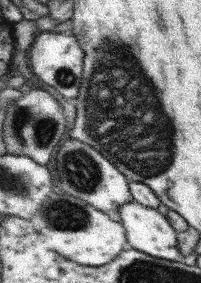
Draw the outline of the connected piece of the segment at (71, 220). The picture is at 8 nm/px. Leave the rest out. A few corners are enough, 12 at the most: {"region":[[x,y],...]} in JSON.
{"region":[[67,193],[32,218],[53,248],[85,266],[113,263],[121,220]]}

